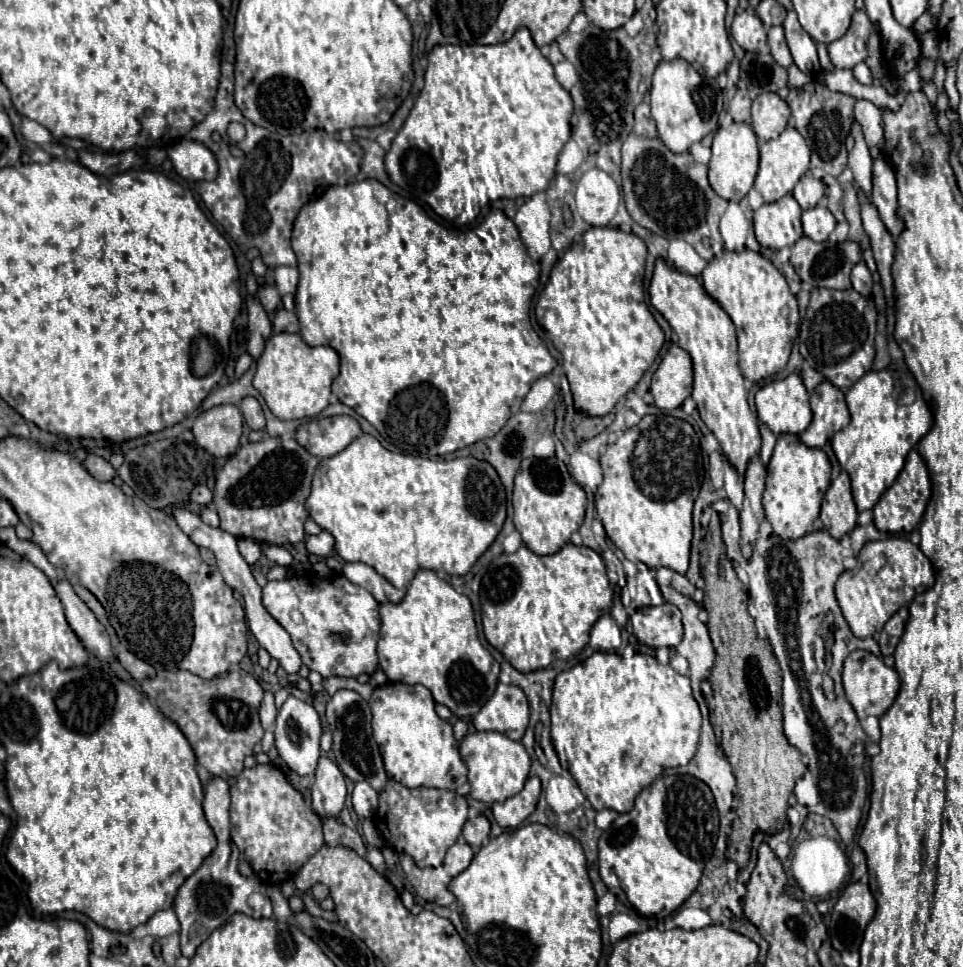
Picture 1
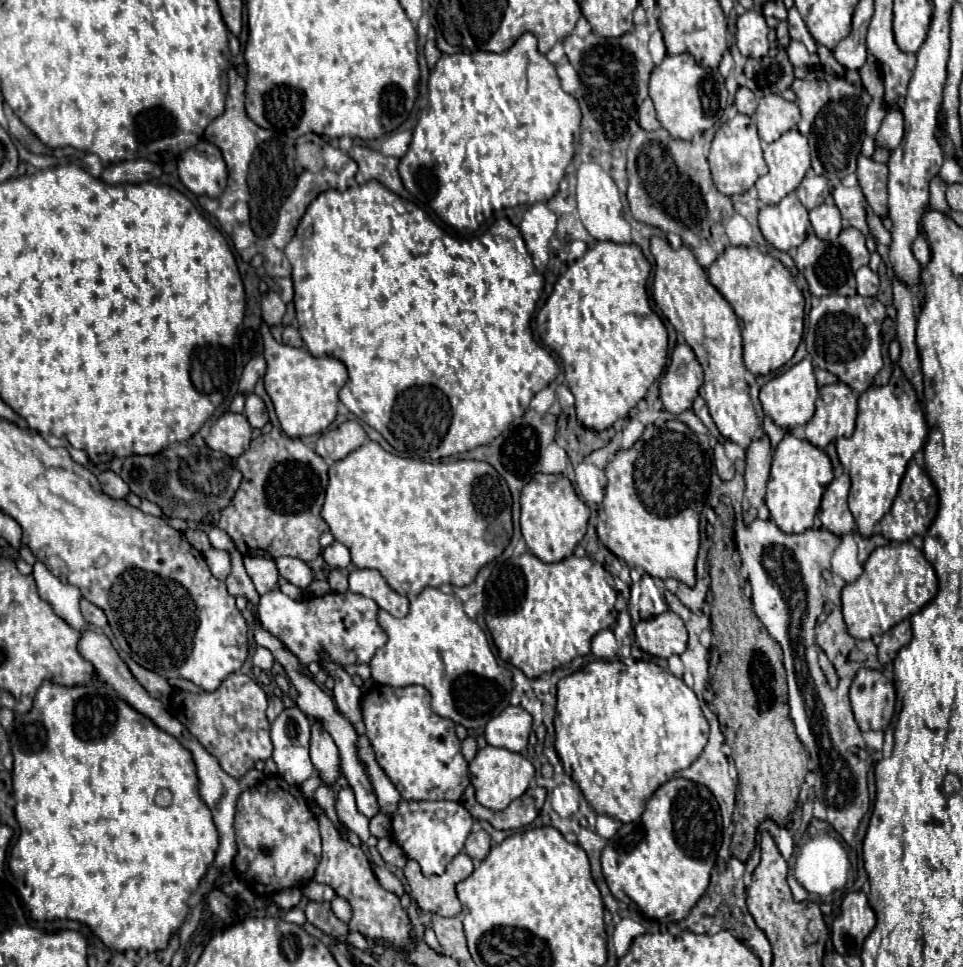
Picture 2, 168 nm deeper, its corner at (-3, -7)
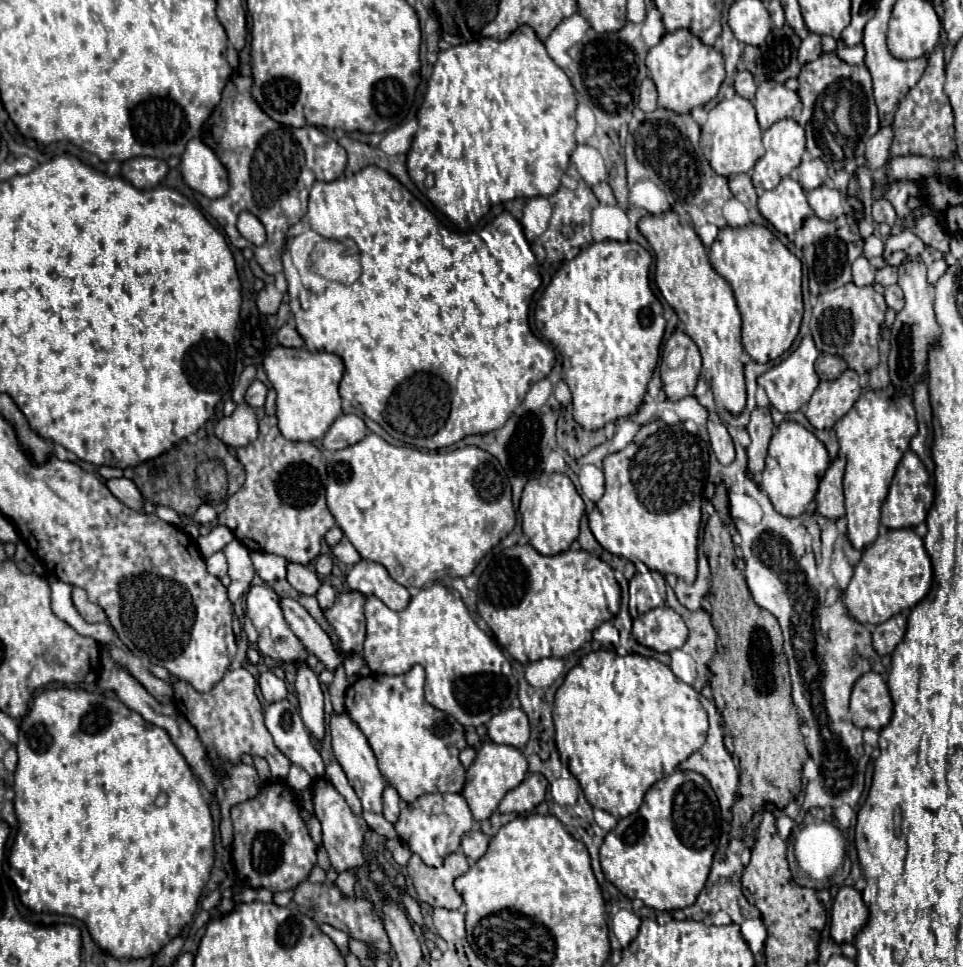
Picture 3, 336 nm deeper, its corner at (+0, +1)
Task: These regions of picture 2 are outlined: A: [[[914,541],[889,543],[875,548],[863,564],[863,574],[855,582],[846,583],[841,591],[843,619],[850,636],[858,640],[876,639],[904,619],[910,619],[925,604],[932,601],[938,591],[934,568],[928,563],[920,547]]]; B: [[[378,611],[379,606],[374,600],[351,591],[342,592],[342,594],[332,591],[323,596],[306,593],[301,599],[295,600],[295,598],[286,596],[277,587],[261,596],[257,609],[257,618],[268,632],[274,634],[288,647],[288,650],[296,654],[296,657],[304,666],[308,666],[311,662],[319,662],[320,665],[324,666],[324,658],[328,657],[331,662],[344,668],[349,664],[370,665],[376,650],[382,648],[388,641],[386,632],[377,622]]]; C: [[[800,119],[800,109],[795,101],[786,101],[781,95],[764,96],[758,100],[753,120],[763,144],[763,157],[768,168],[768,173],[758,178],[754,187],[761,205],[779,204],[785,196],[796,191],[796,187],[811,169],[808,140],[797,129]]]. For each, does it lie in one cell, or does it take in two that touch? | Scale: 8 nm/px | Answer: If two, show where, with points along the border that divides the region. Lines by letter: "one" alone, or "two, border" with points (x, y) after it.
A: one
B: one
C: two, border (796, 127), (791, 127), (774, 141), (763, 144)

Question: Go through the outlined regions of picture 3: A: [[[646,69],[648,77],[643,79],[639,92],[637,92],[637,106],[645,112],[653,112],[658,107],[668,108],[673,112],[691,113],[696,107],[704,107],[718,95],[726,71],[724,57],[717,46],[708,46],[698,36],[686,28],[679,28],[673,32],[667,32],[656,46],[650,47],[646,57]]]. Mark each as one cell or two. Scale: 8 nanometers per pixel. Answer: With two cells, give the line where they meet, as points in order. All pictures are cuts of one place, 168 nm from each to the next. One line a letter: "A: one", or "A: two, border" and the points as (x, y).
A: two, border (649, 75), (656, 89), (658, 106)

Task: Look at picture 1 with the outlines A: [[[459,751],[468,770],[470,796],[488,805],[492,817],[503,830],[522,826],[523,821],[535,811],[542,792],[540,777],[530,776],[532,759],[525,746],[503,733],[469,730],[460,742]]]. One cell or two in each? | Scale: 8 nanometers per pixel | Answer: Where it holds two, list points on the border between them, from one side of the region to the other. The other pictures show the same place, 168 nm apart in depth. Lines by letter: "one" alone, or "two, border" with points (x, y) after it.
A: two, border (529, 775), (525, 779), (521, 790), (501, 801), (494, 802), (489, 807)

